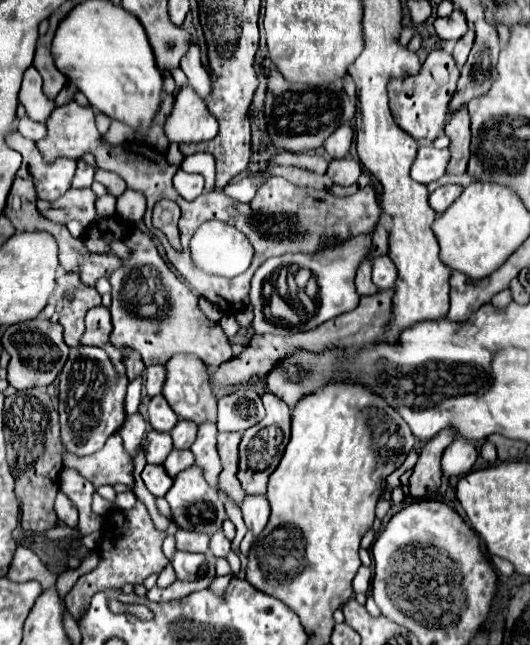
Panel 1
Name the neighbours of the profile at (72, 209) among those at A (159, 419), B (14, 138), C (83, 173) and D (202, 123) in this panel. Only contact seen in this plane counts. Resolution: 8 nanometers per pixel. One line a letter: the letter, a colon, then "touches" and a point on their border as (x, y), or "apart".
A: apart
B: touches (56, 199)
C: touches (81, 187)
D: apart

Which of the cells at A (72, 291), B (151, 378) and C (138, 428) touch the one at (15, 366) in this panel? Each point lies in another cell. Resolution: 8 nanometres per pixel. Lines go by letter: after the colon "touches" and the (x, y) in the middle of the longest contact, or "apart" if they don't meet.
A: touches (63, 334)
B: apart
C: apart

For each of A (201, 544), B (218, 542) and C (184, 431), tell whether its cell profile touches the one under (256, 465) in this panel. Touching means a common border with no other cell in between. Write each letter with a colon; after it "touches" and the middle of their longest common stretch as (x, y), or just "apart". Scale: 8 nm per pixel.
A: apart
B: apart
C: apart

